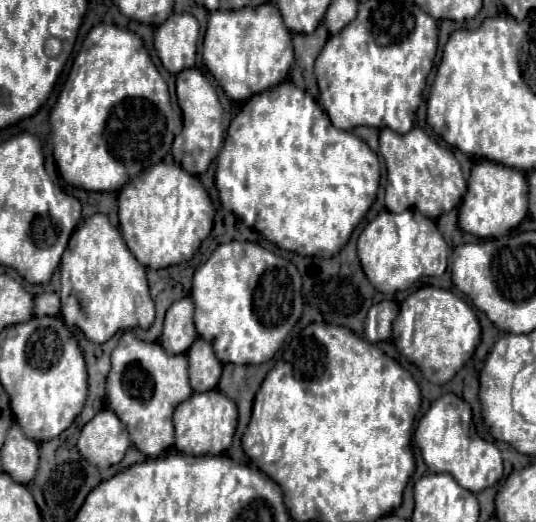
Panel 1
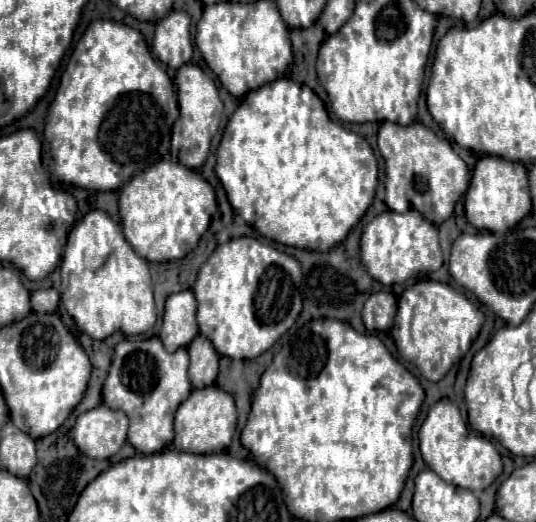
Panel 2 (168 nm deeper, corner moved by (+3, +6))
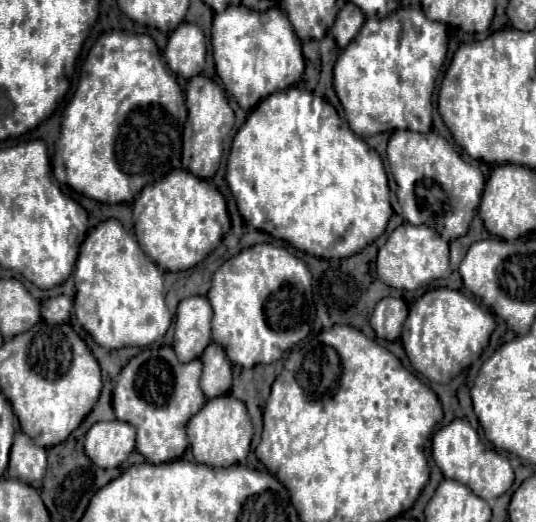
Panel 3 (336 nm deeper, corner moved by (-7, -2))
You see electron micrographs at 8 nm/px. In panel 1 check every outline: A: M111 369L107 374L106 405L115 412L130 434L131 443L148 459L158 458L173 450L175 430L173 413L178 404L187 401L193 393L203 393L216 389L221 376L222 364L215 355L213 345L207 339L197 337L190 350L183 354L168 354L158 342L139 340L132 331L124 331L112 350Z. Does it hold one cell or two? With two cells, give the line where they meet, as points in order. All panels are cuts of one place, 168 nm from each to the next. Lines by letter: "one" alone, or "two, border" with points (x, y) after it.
A: two, border (186, 353), (187, 377), (190, 388), (194, 392)

